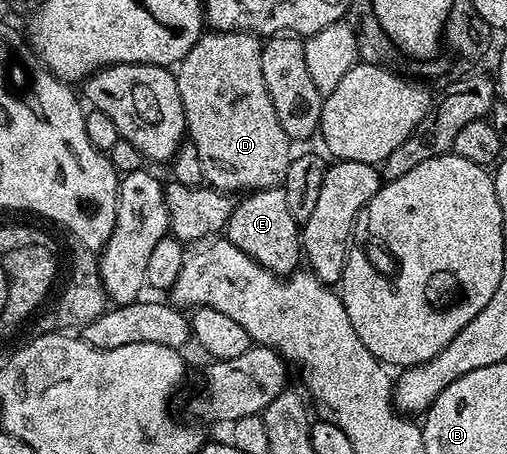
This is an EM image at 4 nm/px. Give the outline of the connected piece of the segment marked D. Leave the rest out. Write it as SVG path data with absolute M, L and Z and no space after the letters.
M205 32L186 51L180 64L175 66L178 95L182 99L182 111L186 137L198 147L198 159L202 163L205 182L213 189L229 195L244 195L257 189L274 189L283 186L286 171L294 156L293 142L282 131L278 115L274 115L274 103L266 91L266 79L262 79L261 38L254 33Z

